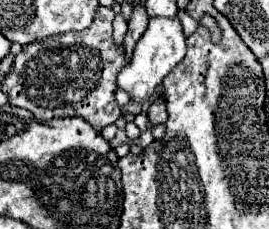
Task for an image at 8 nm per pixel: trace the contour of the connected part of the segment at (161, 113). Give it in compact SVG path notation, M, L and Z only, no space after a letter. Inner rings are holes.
M155 100L149 108L149 124L151 126L157 126L157 124L165 124L167 122L167 108L165 108L165 102L163 100Z

